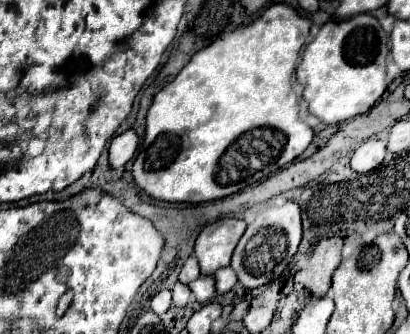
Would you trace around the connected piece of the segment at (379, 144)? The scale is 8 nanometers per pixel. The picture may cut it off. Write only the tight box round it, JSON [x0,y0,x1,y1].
[350,139,386,173]

